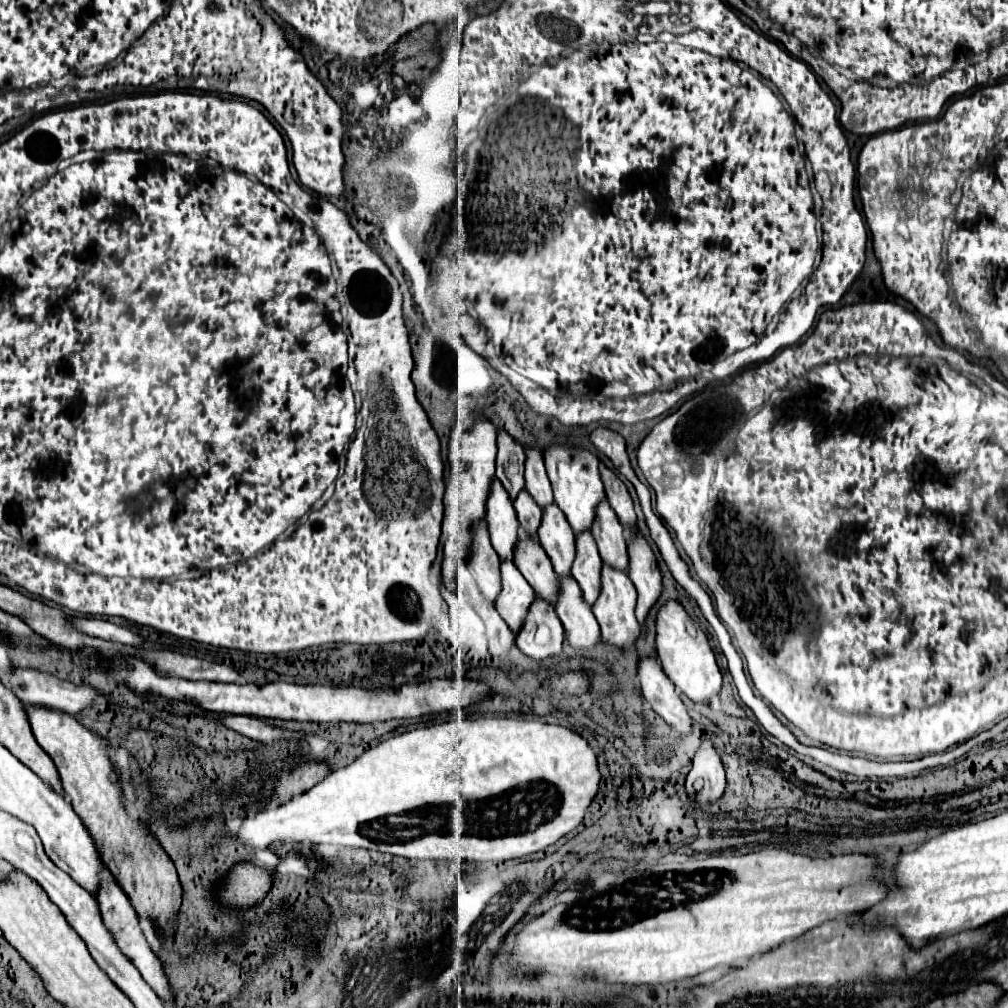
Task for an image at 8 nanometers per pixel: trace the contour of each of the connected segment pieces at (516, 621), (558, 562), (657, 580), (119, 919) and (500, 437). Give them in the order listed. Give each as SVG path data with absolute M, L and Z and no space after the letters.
M501 561L501 577L503 577L503 591L501 597L497 599L495 609L511 627L511 631L517 633L521 631L521 623L525 623L525 615L529 613L529 607L533 605L533 599L537 599L537 595L513 563Z
M549 505L543 509L541 529L537 531L539 543L549 555L553 569L561 577L571 577L571 567L575 559L575 535L569 529L565 515L557 509L557 505Z
M637 533L629 543L629 577L639 593L637 599L637 619L645 627L651 607L659 601L663 593L663 577L657 565L657 559L649 543Z
M109 871L103 875L101 895L97 897L97 901L99 901L101 917L103 917L105 925L109 927L109 931L113 933L115 943L119 945L119 949L121 949L121 951L133 961L133 965L141 971L141 975L143 975L143 979L149 983L149 987L151 987L153 991L157 991L157 995L159 995L163 1001L171 1003L171 1001L173 1001L173 995L171 995L171 991L169 991L167 977L165 977L165 973L161 971L161 963L159 963L159 959L155 957L155 953L151 951L149 943L145 941L145 937L143 937L141 929L139 929L139 919L137 919L137 913L135 913L133 905L129 903L129 897L121 891L121 887L115 883L115 879L113 879L113 875L111 875Z
M497 433L497 473L495 477L501 481L509 499L517 499L517 495L525 489L525 453L523 449L505 433Z

